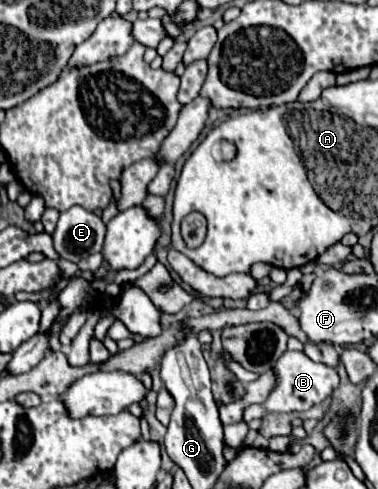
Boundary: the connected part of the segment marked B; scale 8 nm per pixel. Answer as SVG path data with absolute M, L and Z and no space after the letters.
M285 352L273 366L277 386L273 388L271 396L257 408L249 408L245 412L245 422L251 422L253 418L261 418L269 412L305 412L311 406L323 402L325 398L331 396L331 392L339 386L339 376L335 368L329 368L325 364L313 362L309 356L303 352Z

